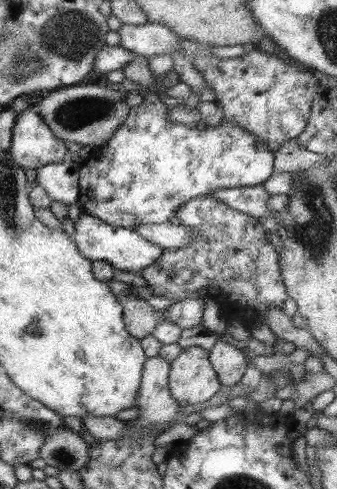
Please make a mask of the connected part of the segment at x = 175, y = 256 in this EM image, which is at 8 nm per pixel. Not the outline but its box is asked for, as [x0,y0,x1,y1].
[137,194,287,328]

